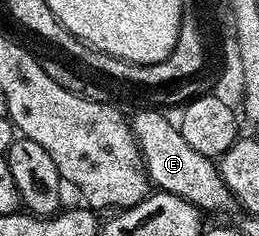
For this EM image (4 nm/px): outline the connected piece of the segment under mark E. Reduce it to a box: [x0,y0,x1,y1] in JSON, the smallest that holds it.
[130,108,233,213]

